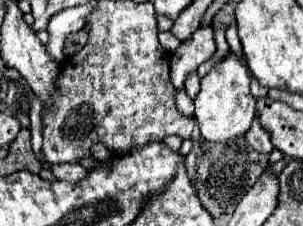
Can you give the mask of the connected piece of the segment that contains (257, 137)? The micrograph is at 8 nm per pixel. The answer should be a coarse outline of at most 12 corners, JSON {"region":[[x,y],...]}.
{"region":[[252,122],[246,140],[256,152],[270,154],[270,134],[260,126]]}

